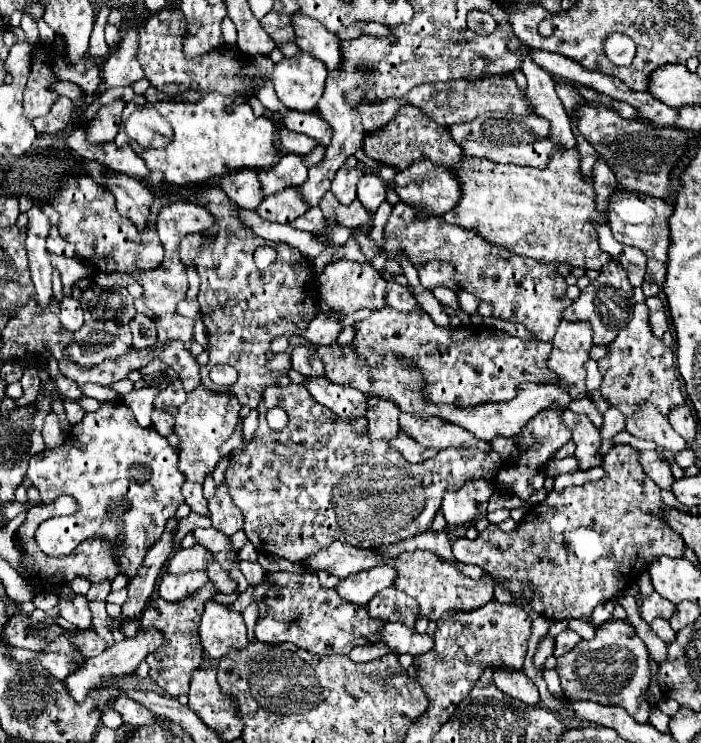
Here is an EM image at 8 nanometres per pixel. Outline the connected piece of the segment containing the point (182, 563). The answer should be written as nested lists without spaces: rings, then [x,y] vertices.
[[[191,546],[187,550],[175,550],[175,554],[167,562],[167,574],[185,574],[205,570],[207,562],[211,562],[211,554],[203,546]]]

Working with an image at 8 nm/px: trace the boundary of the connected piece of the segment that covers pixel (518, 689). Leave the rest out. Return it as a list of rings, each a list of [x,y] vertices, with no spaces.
[[[495,672],[495,686],[501,688],[507,696],[521,700],[525,704],[537,704],[539,692],[531,678],[527,678],[523,672]]]

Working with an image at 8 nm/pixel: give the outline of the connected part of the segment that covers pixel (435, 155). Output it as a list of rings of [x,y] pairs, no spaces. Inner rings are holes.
[[[409,104],[403,106],[399,110],[399,114],[395,116],[395,120],[391,120],[385,128],[369,132],[365,136],[363,152],[369,158],[373,158],[377,162],[385,162],[397,170],[407,170],[417,160],[431,160],[437,166],[449,168],[455,162],[459,162],[459,158],[463,154],[461,148],[451,140],[449,130],[445,126],[437,126],[437,122],[433,122],[419,108],[409,106]]]

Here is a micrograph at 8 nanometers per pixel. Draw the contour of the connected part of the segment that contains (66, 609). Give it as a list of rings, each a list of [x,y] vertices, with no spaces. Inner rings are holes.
[[[59,596],[59,610],[61,610],[61,616],[67,622],[75,624],[77,628],[81,628],[81,630],[91,628],[93,616],[91,616],[91,610],[89,610],[89,604],[87,604],[85,596],[71,596],[71,598],[61,598]]]

